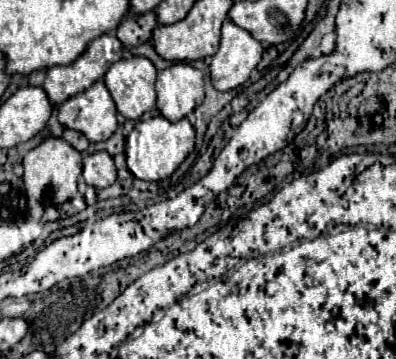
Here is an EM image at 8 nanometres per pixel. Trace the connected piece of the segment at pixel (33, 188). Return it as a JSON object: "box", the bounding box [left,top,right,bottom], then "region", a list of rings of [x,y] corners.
{"box":[22,136,82,206],"region":[[[54,136],[46,138],[40,146],[36,146],[24,156],[22,166],[24,166],[22,180],[24,180],[26,194],[36,198],[40,204],[58,206],[76,196],[78,178],[82,174],[82,154],[76,148],[72,148],[66,140]]]}

